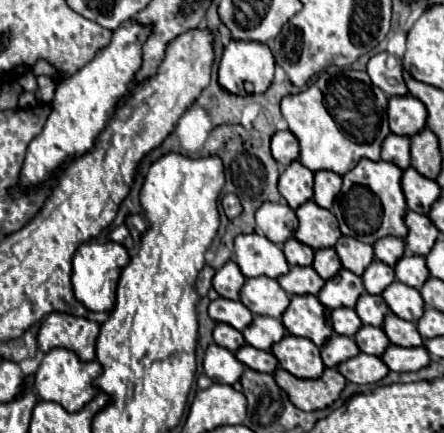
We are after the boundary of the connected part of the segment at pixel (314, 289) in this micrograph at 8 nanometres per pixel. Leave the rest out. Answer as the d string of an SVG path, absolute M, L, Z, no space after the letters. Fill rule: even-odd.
M311 266L309 268L291 268L291 272L277 278L277 282L289 296L293 294L295 296L303 296L303 294L317 296L319 290L325 286L325 280L321 280L321 276L317 276L317 272Z

